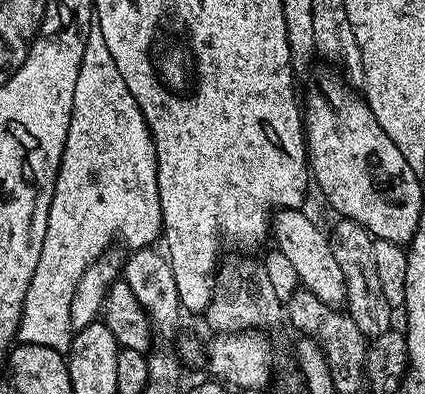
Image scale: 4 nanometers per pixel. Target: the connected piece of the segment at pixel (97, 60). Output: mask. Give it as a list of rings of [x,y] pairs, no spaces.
[[[95,20],[90,24],[86,36],[86,48],[82,52],[82,64],[78,68],[78,84],[74,84],[74,100],[72,101],[72,119],[70,120],[70,132],[66,136],[64,155],[60,161],[60,167],[56,173],[54,184],[54,196],[50,204],[50,212],[46,220],[46,240],[42,240],[42,256],[38,256],[38,268],[34,268],[34,280],[30,280],[30,288],[26,288],[26,300],[24,301],[24,315],[20,318],[18,331],[19,341],[23,344],[42,344],[42,348],[54,348],[61,352],[67,352],[72,346],[73,328],[70,324],[70,300],[74,300],[74,288],[78,288],[78,280],[82,280],[82,272],[94,264],[94,260],[109,249],[108,246],[119,234],[124,234],[124,242],[129,246],[129,251],[151,247],[155,238],[161,237],[164,228],[162,220],[162,204],[158,200],[158,176],[156,175],[156,149],[152,143],[152,137],[148,131],[146,120],[140,111],[140,105],[130,96],[130,88],[126,88],[126,80],[122,80],[122,72],[118,72],[114,64],[114,56],[110,56],[110,48],[106,48],[106,40],[102,40],[102,28],[98,28]]]

